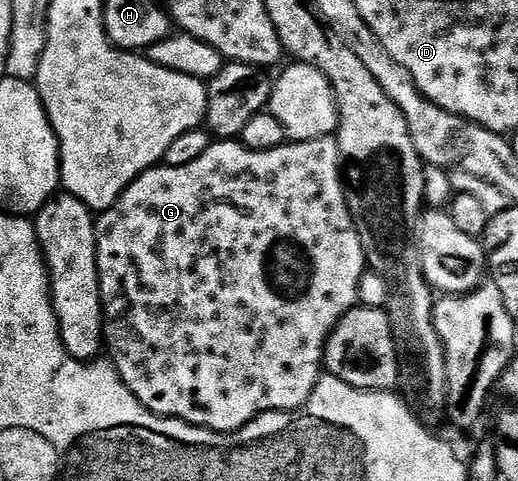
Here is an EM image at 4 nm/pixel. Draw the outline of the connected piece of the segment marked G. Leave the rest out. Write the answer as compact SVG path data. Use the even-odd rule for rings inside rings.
M323 136L317 140L297 140L286 142L280 148L255 152L245 148L243 144L232 138L220 138L209 143L208 149L202 154L202 158L194 158L186 166L170 168L157 166L149 168L138 179L129 184L128 189L118 197L111 208L99 213L96 221L96 265L98 266L98 282L100 283L100 304L104 308L104 339L103 347L106 349L107 359L116 367L116 373L122 378L125 386L132 391L134 398L142 402L154 414L159 416L172 416L176 420L184 420L187 424L193 424L199 428L209 428L215 432L237 432L242 426L249 424L255 416L263 412L293 412L296 408L308 401L314 386L320 381L322 365L324 363L324 344L328 335L332 333L336 323L350 311L357 307L360 299L360 279L366 271L366 261L362 250L362 238L358 238L358 230L352 221L352 215L346 202L346 185L342 175L342 161L340 159L340 147L336 145L332 136Z

